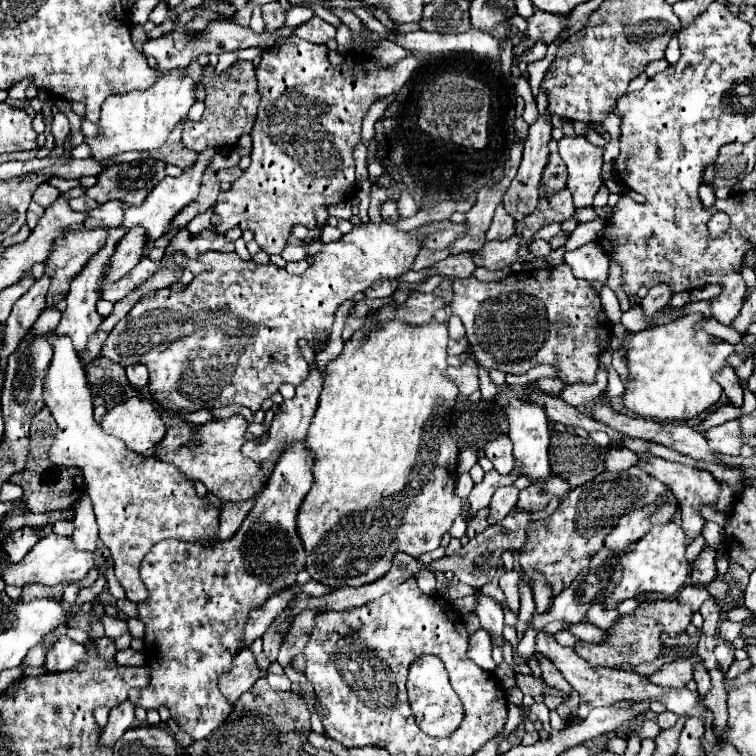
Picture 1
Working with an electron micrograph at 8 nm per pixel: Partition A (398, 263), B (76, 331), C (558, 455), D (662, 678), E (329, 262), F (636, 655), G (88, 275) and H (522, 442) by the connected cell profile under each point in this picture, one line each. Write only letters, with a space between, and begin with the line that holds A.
A E
B G
C
D
F
H

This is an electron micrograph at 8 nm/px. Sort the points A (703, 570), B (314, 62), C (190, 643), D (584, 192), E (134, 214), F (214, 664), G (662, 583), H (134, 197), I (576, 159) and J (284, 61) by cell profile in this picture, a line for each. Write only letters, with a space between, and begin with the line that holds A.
A
B J
C F
D I
E
G
H

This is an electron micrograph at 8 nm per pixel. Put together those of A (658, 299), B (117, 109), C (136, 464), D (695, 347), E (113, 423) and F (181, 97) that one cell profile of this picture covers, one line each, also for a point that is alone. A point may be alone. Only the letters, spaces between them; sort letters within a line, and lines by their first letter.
A
B F
C
D
E

